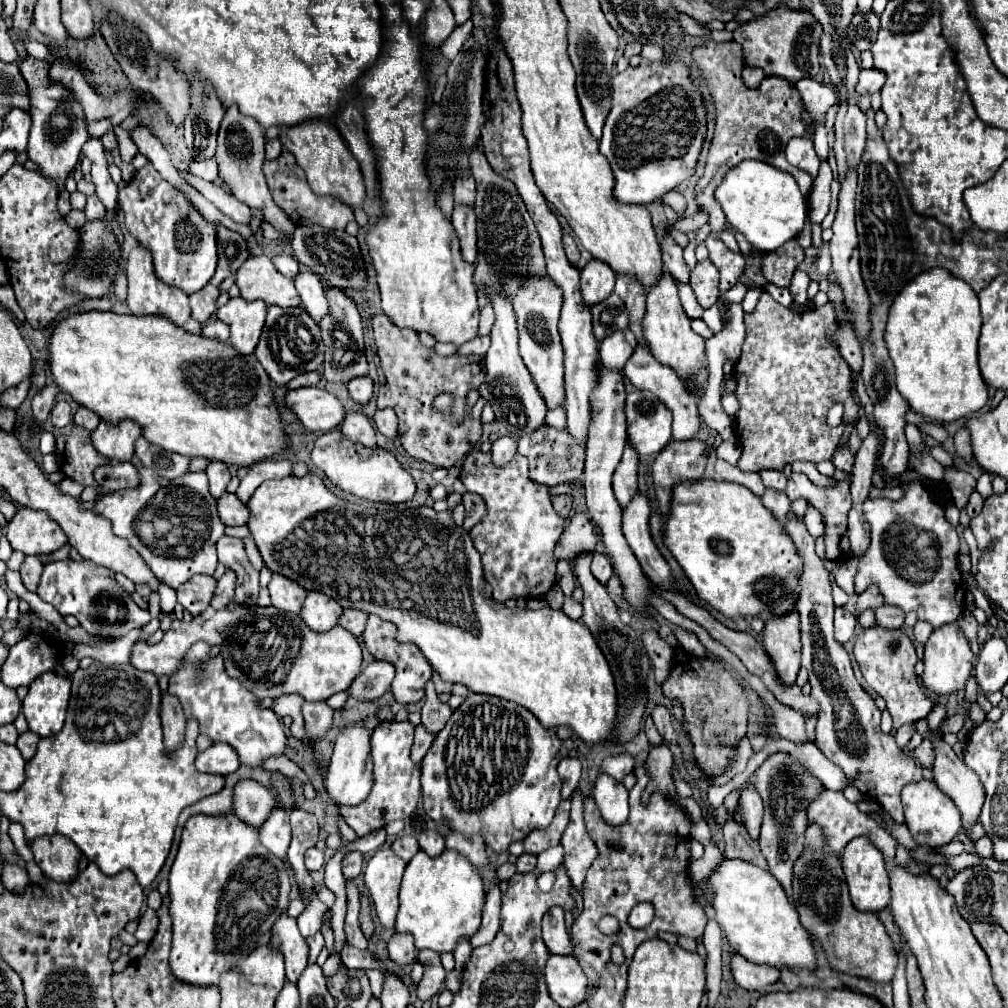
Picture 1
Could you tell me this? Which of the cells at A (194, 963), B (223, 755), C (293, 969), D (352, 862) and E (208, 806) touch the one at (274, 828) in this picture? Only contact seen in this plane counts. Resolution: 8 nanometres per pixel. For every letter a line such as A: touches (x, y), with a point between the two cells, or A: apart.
A: touches (266, 848)
B: apart
C: apart
D: apart
E: apart

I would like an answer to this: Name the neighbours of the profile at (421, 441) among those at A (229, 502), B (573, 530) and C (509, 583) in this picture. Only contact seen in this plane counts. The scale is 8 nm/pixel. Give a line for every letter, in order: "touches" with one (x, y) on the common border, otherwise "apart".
A: apart
B: apart
C: touches (470, 450)

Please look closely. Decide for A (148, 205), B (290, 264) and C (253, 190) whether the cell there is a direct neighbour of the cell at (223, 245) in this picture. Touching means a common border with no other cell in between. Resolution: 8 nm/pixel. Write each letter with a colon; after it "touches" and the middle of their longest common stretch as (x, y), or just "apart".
A: touches (216, 251)
B: apart
C: apart

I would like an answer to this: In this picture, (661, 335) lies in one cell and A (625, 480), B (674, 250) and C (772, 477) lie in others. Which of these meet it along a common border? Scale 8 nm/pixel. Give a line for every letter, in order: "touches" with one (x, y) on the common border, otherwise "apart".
A: apart
B: touches (671, 274)
C: apart

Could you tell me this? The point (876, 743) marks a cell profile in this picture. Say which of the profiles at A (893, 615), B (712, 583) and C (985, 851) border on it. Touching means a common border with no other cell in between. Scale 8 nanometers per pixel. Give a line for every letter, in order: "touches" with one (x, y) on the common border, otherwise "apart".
A: apart
B: touches (800, 559)
C: apart

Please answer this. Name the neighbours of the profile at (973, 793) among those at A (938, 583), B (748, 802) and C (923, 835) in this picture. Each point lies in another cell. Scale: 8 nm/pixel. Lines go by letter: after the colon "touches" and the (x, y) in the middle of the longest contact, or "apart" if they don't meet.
A: apart
B: apart
C: touches (951, 798)

